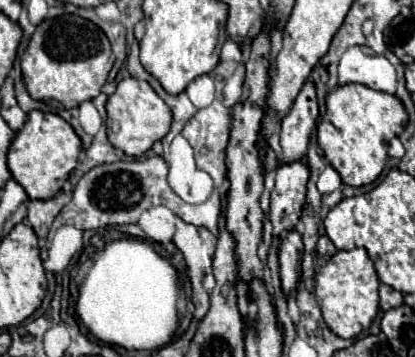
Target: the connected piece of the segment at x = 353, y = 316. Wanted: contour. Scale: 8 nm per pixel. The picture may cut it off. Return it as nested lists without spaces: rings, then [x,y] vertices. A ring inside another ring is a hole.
[[[357,247],[351,251],[337,251],[327,261],[327,265],[319,269],[315,277],[315,295],[321,305],[323,319],[327,327],[343,339],[353,339],[361,331],[369,329],[371,321],[379,311],[377,289],[379,289],[379,277],[363,247]]]

